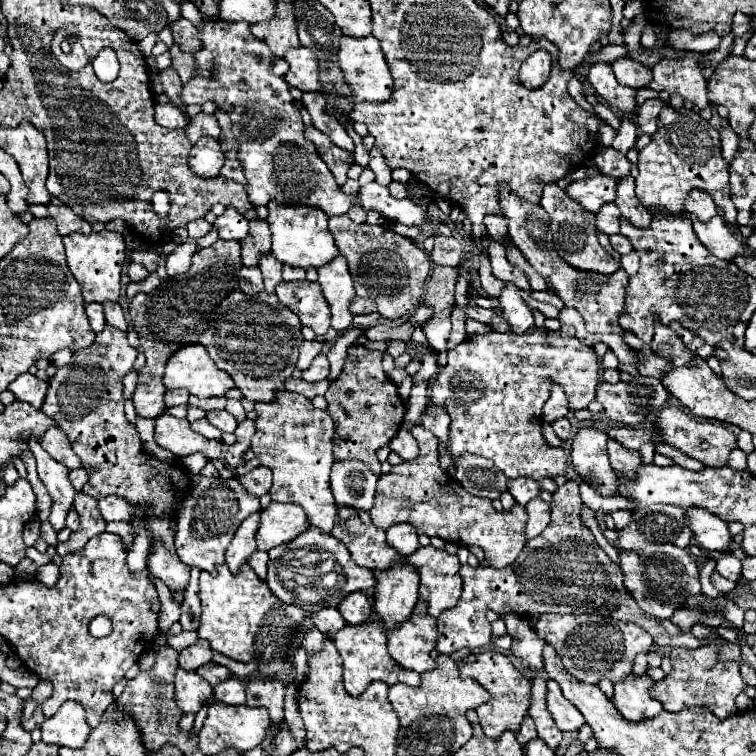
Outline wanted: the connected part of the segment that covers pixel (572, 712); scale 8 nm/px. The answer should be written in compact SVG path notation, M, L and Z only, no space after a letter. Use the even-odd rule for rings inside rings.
M548 679L548 693L546 693L546 703L552 719L556 721L560 731L578 731L586 721L582 719L582 713L562 695L558 683L554 679Z

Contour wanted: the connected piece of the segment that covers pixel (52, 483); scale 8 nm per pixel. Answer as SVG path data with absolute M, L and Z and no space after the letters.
M30 437L28 439L28 447L34 453L34 459L38 463L38 475L44 483L44 487L48 489L50 497L52 497L52 513L50 513L50 523L56 531L62 531L66 527L66 513L72 507L76 489L70 485L68 479L68 469L62 463L56 463L40 445L40 439Z

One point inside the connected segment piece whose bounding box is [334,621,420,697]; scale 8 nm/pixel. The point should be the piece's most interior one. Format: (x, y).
(362, 647)

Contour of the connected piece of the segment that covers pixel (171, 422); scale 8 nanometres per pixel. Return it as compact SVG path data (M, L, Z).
M162 413L156 419L156 443L176 457L186 457L192 453L202 453L206 459L220 459L222 441L200 437L190 429L188 419L176 419L170 413Z

